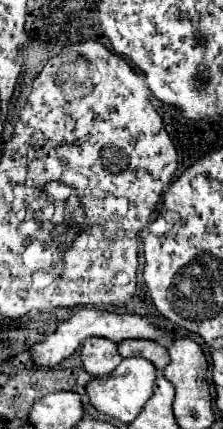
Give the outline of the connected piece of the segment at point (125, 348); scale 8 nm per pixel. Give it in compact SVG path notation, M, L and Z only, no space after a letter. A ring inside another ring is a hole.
M124 340L118 344L118 352L122 358L128 358L128 356L146 358L148 362L154 364L158 372L162 372L170 362L168 350L154 340Z

